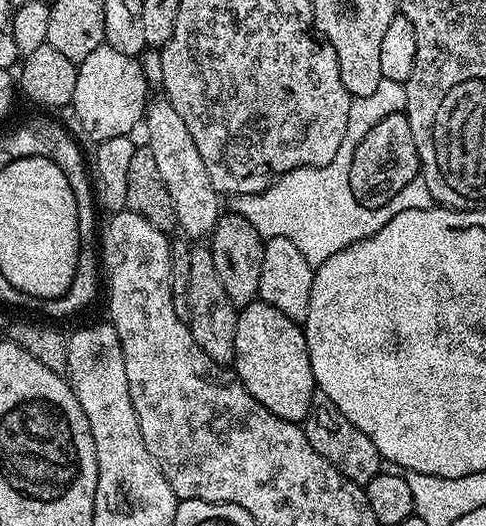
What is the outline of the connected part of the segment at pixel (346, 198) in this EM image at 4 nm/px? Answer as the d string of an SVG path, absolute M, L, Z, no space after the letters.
M381 79L372 94L351 99L351 110L347 114L347 134L343 134L343 146L339 146L339 154L335 154L331 162L321 168L296 168L278 176L267 190L234 196L231 200L232 211L247 218L247 222L251 222L251 226L255 226L255 230L259 230L265 240L276 236L291 238L291 242L303 250L309 265L314 270L317 269L320 264L327 262L327 258L339 254L339 250L366 240L387 226L391 215L388 207L367 208L355 198L349 185L351 158L375 122L387 118L387 114L404 111L405 85Z

